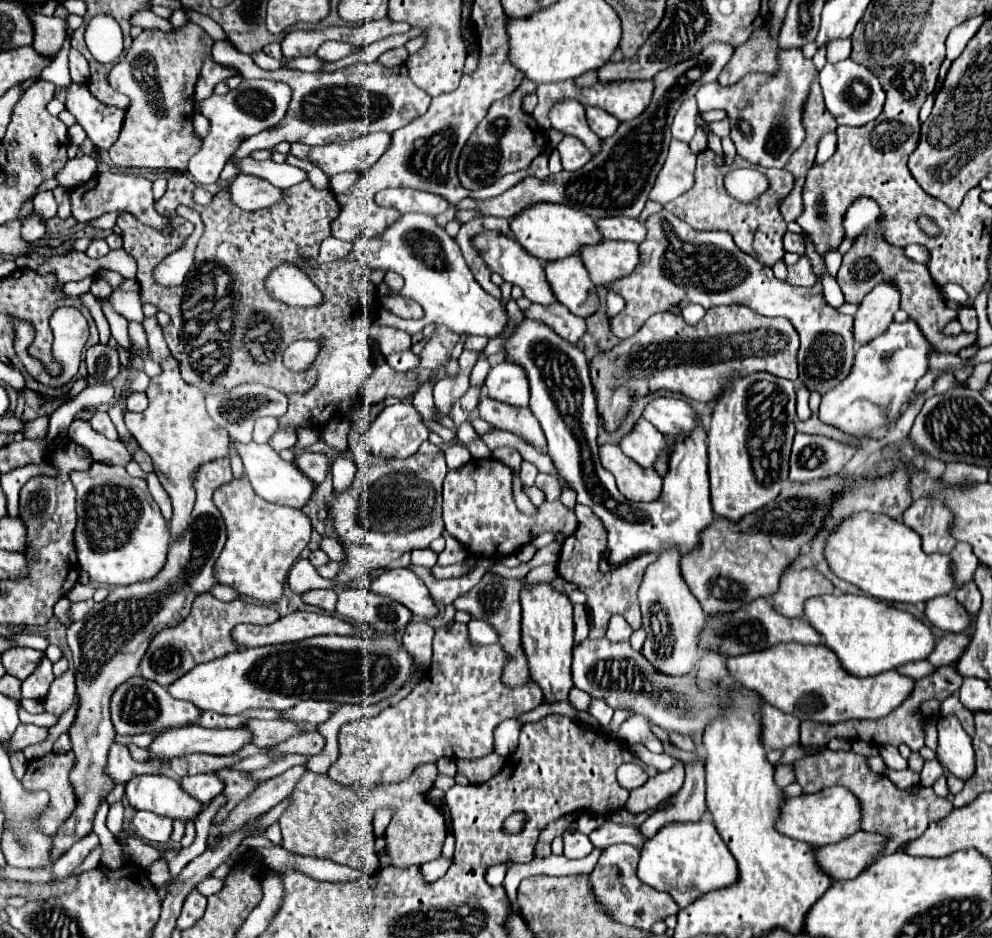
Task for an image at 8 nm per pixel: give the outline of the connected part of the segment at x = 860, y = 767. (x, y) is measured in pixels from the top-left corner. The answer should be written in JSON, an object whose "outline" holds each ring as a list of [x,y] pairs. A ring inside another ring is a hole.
{"outline":[[[826,748],[820,754],[814,754],[814,756],[794,762],[794,770],[796,770],[798,784],[802,786],[804,792],[822,792],[824,788],[830,788],[830,786],[844,786],[844,788],[852,790],[862,802],[862,810],[864,810],[862,830],[880,832],[880,834],[888,836],[884,854],[894,854],[906,842],[918,838],[922,832],[926,832],[926,826],[930,826],[930,822],[942,820],[944,816],[950,814],[950,800],[936,796],[932,788],[914,786],[914,796],[910,800],[902,800],[902,790],[896,788],[886,776],[872,772],[866,762],[868,762],[868,758],[862,754],[832,752]]]}

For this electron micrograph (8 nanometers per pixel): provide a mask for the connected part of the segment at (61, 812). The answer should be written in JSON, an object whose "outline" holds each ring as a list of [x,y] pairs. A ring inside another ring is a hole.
{"outline":[[[66,752],[66,754],[48,754],[44,758],[32,760],[28,764],[28,770],[22,778],[22,784],[26,790],[34,792],[34,790],[46,790],[50,792],[50,804],[46,808],[46,812],[40,816],[40,828],[44,830],[44,834],[54,836],[58,832],[58,828],[62,826],[62,822],[66,818],[70,818],[70,814],[74,812],[74,806],[78,806],[78,798],[74,798],[74,786],[70,784],[70,770],[74,768],[74,754]]]}

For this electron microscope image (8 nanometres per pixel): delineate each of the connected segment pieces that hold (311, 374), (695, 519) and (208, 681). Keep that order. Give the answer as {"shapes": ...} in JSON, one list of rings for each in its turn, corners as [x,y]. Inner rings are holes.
{"shapes":[[[[174,174],[168,178],[166,194],[154,204],[158,214],[174,216],[176,228],[170,236],[144,226],[132,214],[120,214],[116,224],[122,228],[124,250],[138,262],[136,278],[140,282],[142,302],[154,304],[160,312],[170,316],[170,322],[164,328],[164,340],[172,356],[180,362],[184,382],[198,386],[204,394],[222,394],[248,382],[276,388],[286,396],[310,390],[316,382],[314,368],[304,374],[292,374],[284,368],[282,354],[286,346],[300,338],[314,338],[330,344],[342,342],[342,320],[346,320],[346,316],[370,314],[370,290],[374,290],[374,284],[368,278],[368,268],[358,266],[356,260],[336,260],[322,264],[316,270],[306,268],[306,274],[324,294],[324,304],[310,310],[274,300],[264,282],[276,266],[298,262],[300,254],[318,258],[320,242],[330,236],[330,220],[334,220],[340,212],[338,200],[330,190],[316,190],[308,180],[304,180],[302,184],[288,188],[282,202],[256,212],[244,212],[234,206],[226,188],[222,188],[206,206],[192,202],[192,208],[202,208],[202,222],[206,226],[202,256],[196,256],[198,274],[188,274],[182,286],[164,288],[152,278],[154,266],[178,250],[190,234],[182,234],[182,218],[174,212],[176,200],[180,200],[180,190],[194,190],[194,182],[182,174]],[[146,262],[150,262],[150,266],[146,266]],[[220,274],[228,280],[228,294],[216,298],[216,278]],[[250,314],[252,342],[246,338]]],[[[522,320],[510,336],[504,338],[504,358],[522,366],[526,370],[526,378],[530,384],[530,410],[540,422],[546,440],[548,440],[548,454],[554,460],[560,476],[568,480],[568,484],[578,492],[578,502],[592,508],[592,512],[604,522],[608,530],[608,548],[612,560],[626,562],[632,560],[644,552],[664,552],[668,548],[676,548],[680,556],[690,554],[700,544],[700,534],[710,526],[714,520],[714,512],[710,506],[710,486],[708,476],[708,439],[707,432],[698,420],[698,428],[692,434],[686,434],[676,440],[676,450],[670,458],[668,474],[664,476],[664,490],[662,496],[650,504],[642,502],[630,502],[626,500],[618,490],[614,476],[602,468],[598,458],[598,412],[596,412],[596,396],[588,374],[588,360],[582,350],[578,350],[574,344],[566,342],[558,334],[554,334],[550,328],[546,328],[544,322],[538,320]]],[[[314,636],[302,642],[290,642],[282,646],[262,646],[262,648],[244,648],[234,654],[226,654],[212,662],[198,664],[194,670],[178,678],[168,686],[168,692],[174,698],[188,700],[200,710],[214,710],[218,714],[240,714],[250,708],[272,708],[286,710],[302,700],[324,700],[324,702],[358,702],[374,706],[386,698],[392,698],[414,674],[414,658],[402,650],[398,640],[370,640],[362,636]]]]}

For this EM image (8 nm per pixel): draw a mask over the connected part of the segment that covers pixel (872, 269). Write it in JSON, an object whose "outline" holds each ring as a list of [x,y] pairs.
{"outline":[[[878,232],[876,242],[868,240],[866,236],[856,240],[850,252],[844,254],[842,266],[836,274],[836,282],[840,284],[840,290],[850,304],[862,302],[862,298],[880,282],[892,282],[902,290],[902,310],[908,312],[912,320],[918,322],[920,330],[924,332],[926,338],[930,338],[930,344],[936,350],[944,350],[948,354],[958,354],[962,348],[972,346],[976,342],[976,336],[962,334],[962,336],[944,336],[942,328],[956,318],[956,312],[946,306],[946,300],[938,288],[938,284],[932,280],[932,274],[926,272],[926,266],[912,262],[904,256],[904,248],[894,248],[890,246],[882,234]]]}

